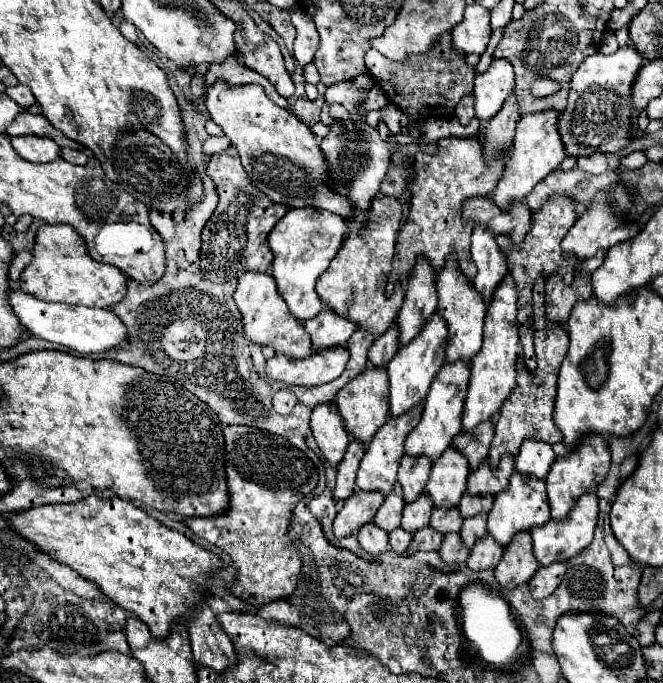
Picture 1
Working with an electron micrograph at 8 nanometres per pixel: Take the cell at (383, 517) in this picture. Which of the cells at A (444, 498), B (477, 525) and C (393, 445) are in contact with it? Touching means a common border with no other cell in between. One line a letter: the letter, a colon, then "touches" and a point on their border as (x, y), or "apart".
A: apart
B: apart
C: touches (392, 490)

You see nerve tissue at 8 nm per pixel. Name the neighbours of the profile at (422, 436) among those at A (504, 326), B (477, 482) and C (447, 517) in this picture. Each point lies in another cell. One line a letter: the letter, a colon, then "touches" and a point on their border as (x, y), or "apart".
A: touches (464, 397)
B: apart
C: apart

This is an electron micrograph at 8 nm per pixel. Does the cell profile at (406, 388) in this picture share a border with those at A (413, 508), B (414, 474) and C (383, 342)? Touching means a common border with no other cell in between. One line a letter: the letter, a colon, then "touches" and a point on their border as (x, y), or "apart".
A: apart
B: apart
C: touches (392, 357)

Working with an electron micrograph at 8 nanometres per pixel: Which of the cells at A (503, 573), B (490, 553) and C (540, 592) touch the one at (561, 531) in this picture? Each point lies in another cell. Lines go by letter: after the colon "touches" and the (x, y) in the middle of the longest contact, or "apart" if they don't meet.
A: touches (532, 549)
B: apart
C: touches (552, 563)

